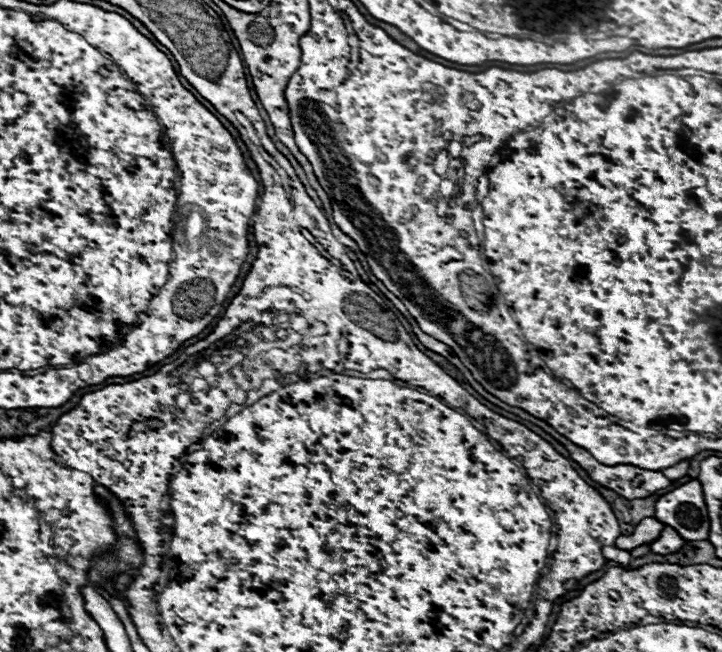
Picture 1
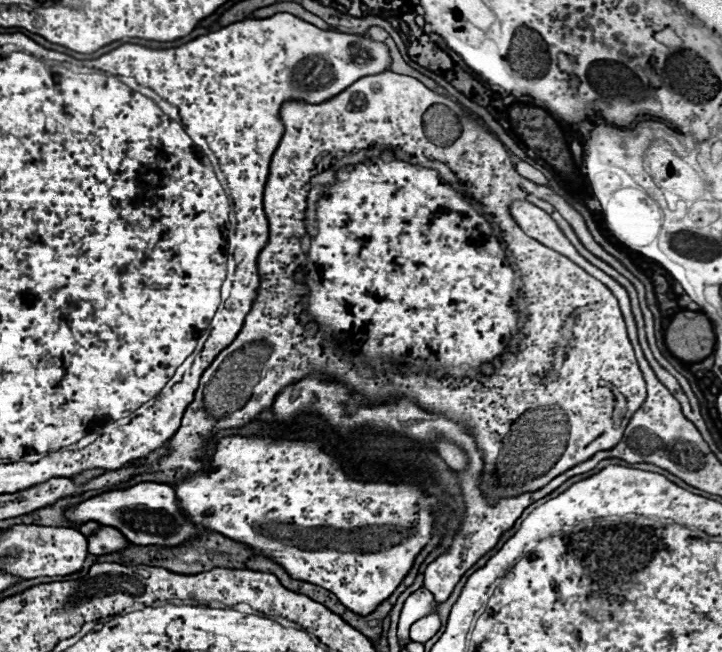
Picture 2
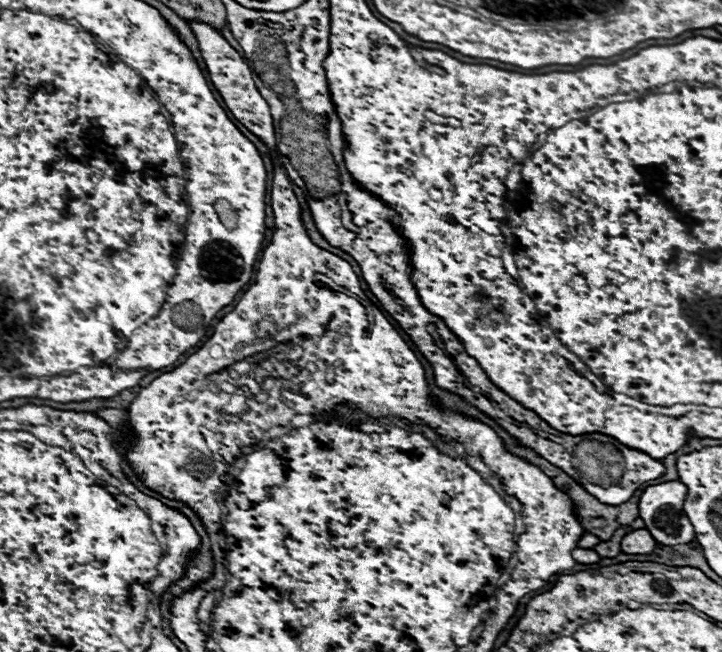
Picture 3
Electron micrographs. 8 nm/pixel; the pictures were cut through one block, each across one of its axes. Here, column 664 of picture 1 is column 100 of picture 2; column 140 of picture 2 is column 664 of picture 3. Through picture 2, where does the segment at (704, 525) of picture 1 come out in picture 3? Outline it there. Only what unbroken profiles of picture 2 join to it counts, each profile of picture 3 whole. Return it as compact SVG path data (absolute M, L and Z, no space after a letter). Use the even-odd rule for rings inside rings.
M678 480L672 482L664 482L664 484L654 484L648 486L640 500L638 500L638 512L640 518L646 524L646 530L650 530L650 534L654 536L654 540L662 546L676 546L676 544L688 544L694 540L694 528L690 524L690 520L684 516L684 500L686 500L686 486Z

